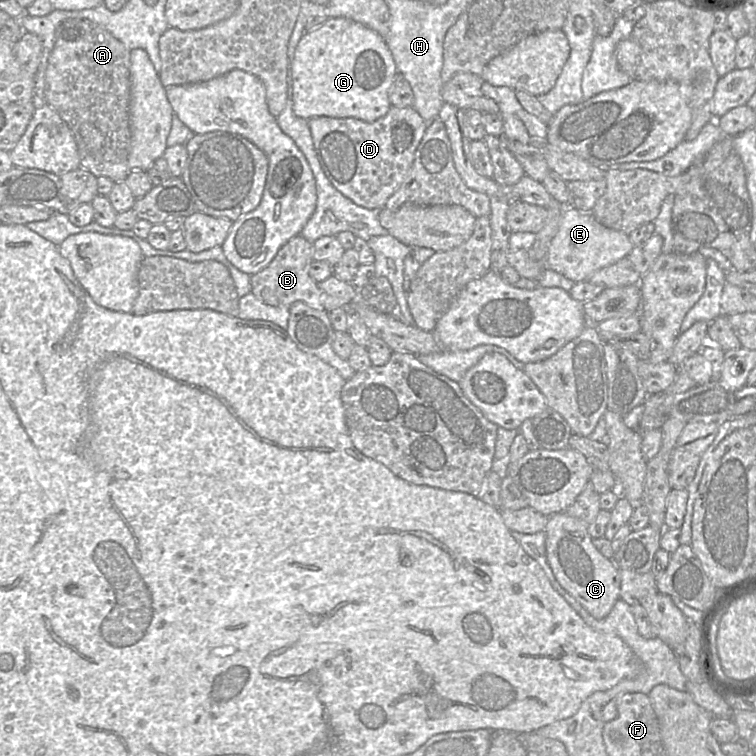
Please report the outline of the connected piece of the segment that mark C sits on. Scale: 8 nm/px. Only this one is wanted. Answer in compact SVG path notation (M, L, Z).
M564 512L549 516L545 527L546 553L548 565L560 586L592 617L601 619L620 598L620 569L594 546L587 524Z

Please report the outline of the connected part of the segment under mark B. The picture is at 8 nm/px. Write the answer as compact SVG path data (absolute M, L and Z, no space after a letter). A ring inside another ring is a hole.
M298 234L292 237L277 252L274 259L260 272L251 275L251 292L262 303L271 306L287 306L300 301L308 306L329 312L337 308L349 309L352 300L331 296L322 291L318 283L309 275L309 268L313 262L314 246Z

